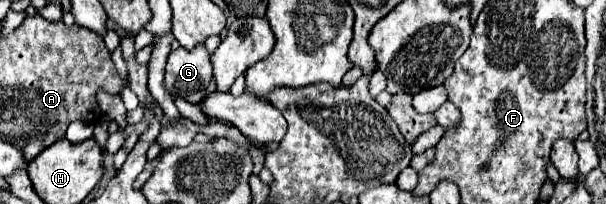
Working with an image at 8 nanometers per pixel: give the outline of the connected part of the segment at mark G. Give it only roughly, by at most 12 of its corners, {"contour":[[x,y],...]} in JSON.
{"contour":[[205,45],[171,51],[167,91],[199,103],[213,77]]}

